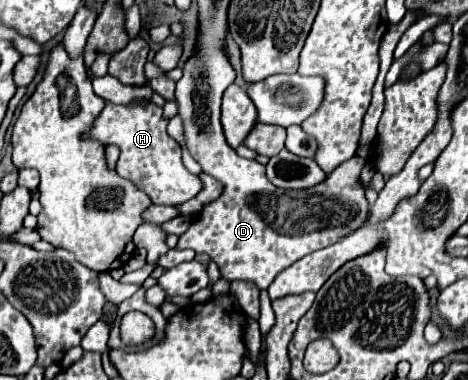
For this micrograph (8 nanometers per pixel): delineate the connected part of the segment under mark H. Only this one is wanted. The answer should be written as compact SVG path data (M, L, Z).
M151 99L133 101L127 105L107 103L101 115L95 119L91 131L83 137L99 141L105 147L117 145L121 151L117 173L147 193L153 205L177 205L195 197L201 191L201 181L197 175L185 169L181 145L167 133L167 123L169 121L163 117L163 109Z

